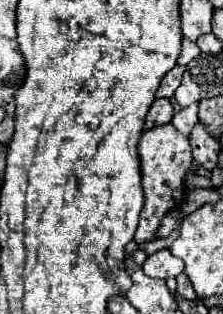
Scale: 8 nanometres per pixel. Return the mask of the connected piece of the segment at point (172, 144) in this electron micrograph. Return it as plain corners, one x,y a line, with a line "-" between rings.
171,123
163,127
153,127
145,131
139,139
139,159
141,159
141,177
143,177
143,191
145,191
145,207
141,211
139,227
135,231
135,243
155,241
157,231
161,227
161,219
167,211
175,209
183,201
183,177
193,163
191,145
185,135
179,135

